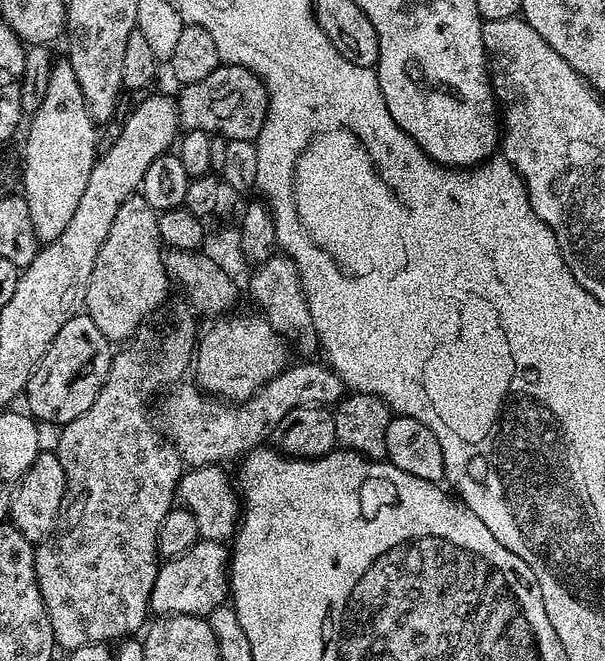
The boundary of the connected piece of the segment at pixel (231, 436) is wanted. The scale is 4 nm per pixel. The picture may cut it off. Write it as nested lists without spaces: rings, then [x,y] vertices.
[[[300,363],[304,364],[289,365],[250,399],[237,404],[227,404],[210,397],[192,384],[184,384],[182,388],[173,387],[163,397],[164,405],[160,408],[159,423],[163,435],[171,440],[187,467],[218,466],[236,458],[241,459],[269,441],[290,410],[303,407],[328,408],[343,399],[346,385],[331,367],[323,363]]]

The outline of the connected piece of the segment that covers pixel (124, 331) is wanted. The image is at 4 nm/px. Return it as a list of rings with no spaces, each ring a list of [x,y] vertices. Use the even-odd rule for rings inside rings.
[[[142,194],[126,198],[118,215],[110,226],[110,234],[106,234],[106,242],[102,242],[102,250],[98,250],[98,258],[94,262],[94,274],[90,274],[90,282],[86,286],[86,298],[84,308],[86,314],[102,330],[102,334],[109,342],[127,342],[140,331],[144,320],[151,312],[156,312],[164,304],[168,296],[168,284],[170,277],[167,269],[164,268],[164,252],[162,241],[158,234],[159,215],[146,202]]]

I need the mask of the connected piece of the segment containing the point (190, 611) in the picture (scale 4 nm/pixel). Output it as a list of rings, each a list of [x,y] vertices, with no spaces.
[[[199,539],[174,559],[163,561],[155,576],[149,609],[156,616],[211,617],[215,608],[225,607],[230,596],[228,570],[230,552],[221,541]]]

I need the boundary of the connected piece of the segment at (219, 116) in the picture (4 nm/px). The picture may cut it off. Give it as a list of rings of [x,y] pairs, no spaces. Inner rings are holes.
[[[221,63],[214,74],[202,78],[202,82],[183,85],[179,91],[176,109],[180,111],[181,125],[189,132],[202,130],[220,133],[228,141],[255,141],[266,122],[268,91],[254,73],[237,64]]]

